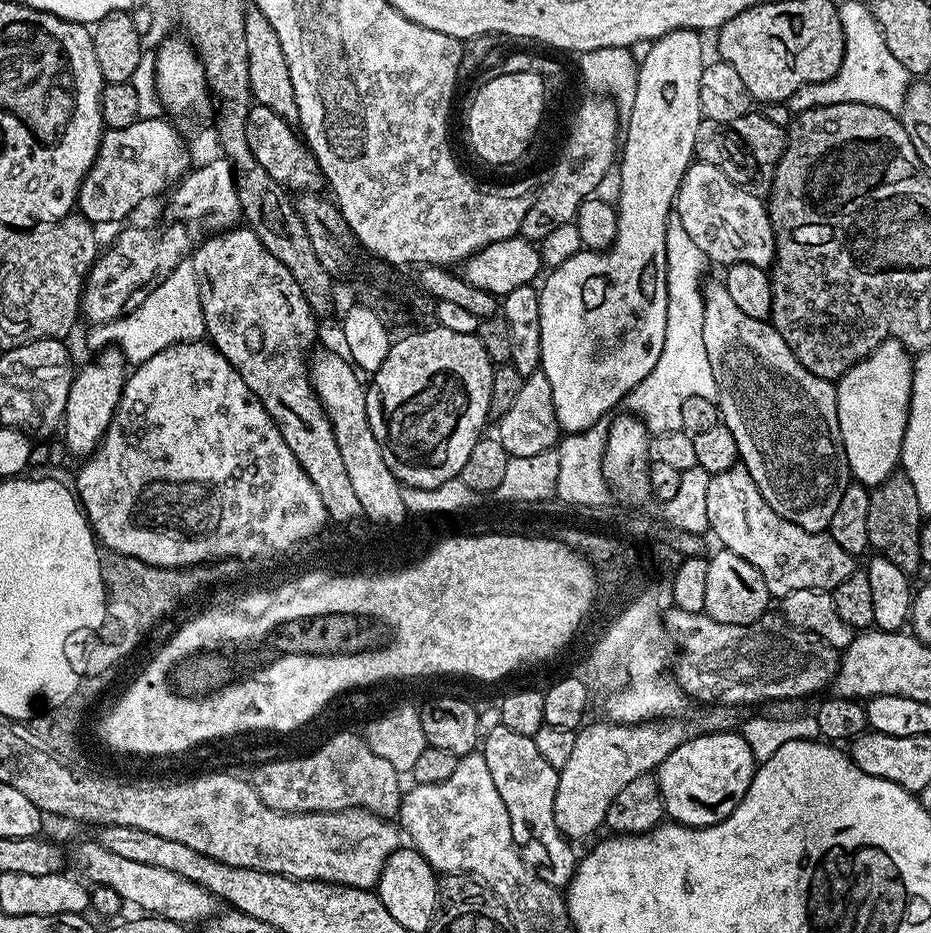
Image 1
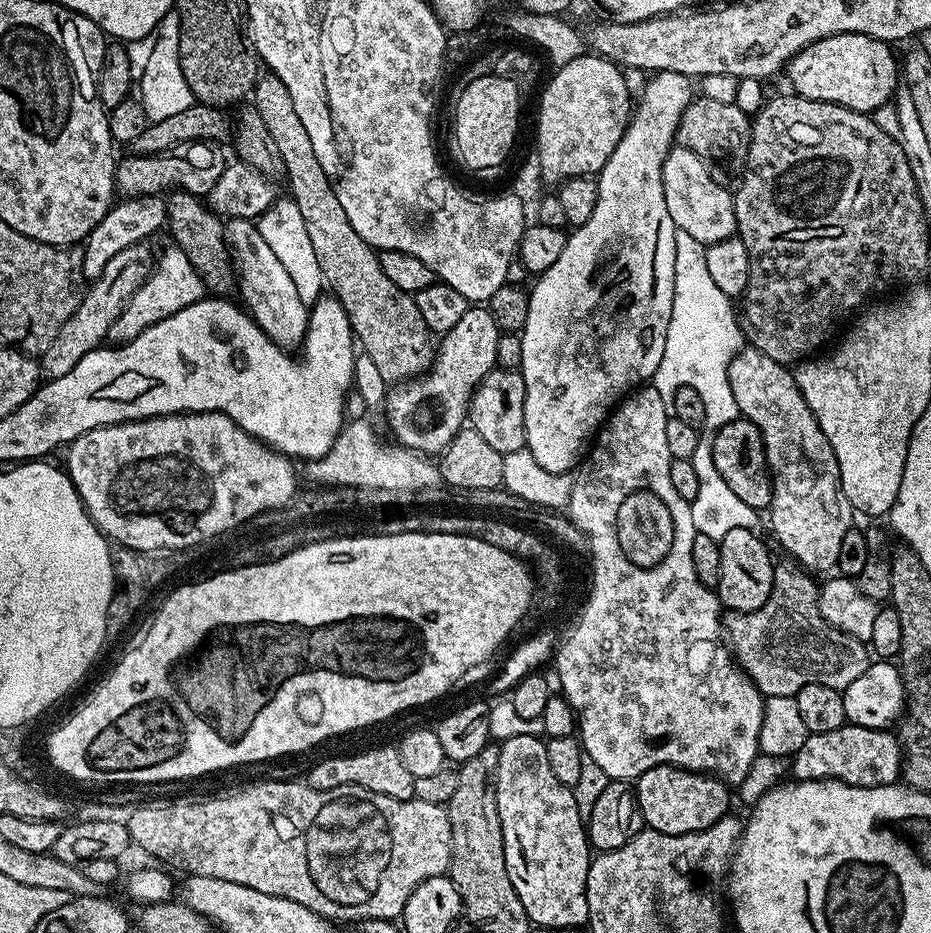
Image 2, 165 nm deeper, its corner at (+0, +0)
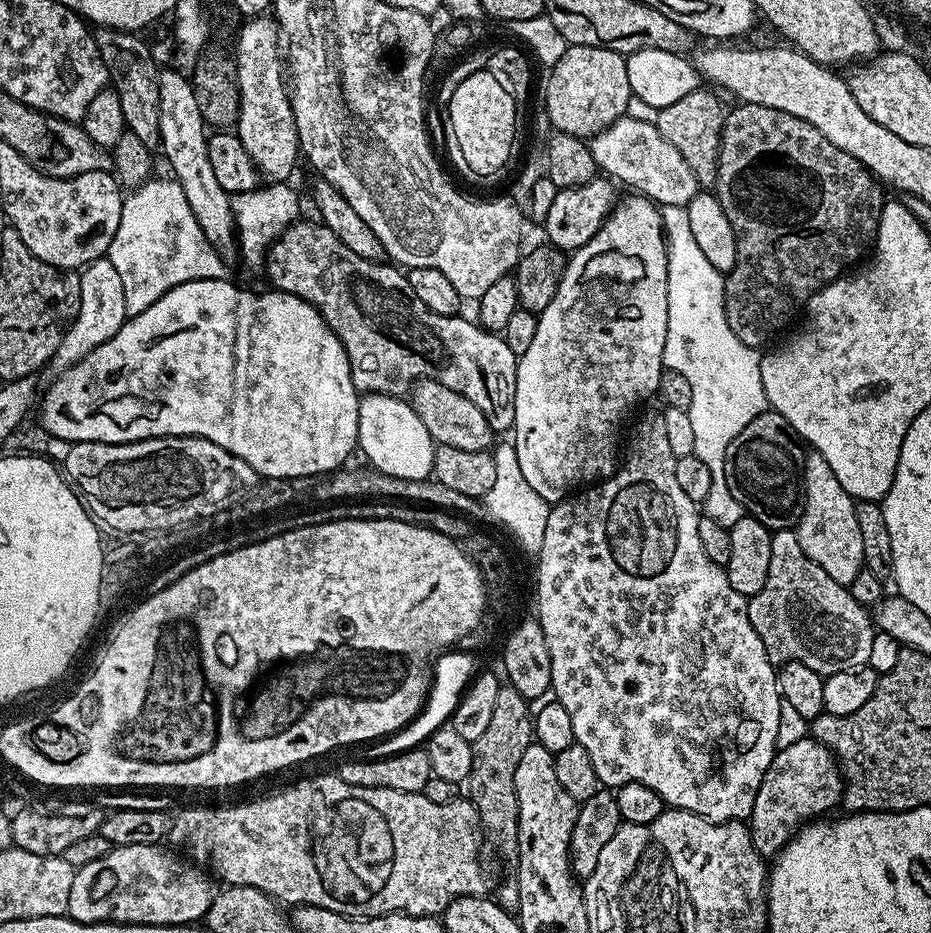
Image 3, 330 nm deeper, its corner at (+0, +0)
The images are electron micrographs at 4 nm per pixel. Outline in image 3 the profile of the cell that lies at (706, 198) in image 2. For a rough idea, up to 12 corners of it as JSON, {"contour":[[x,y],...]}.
{"contour":[[624,115],[591,137],[594,162],[657,205],[701,191],[655,124]]}

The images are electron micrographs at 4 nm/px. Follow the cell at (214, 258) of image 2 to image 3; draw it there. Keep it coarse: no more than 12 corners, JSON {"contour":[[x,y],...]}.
{"contour":[[135,32],[94,35],[127,131],[160,143],[156,60]]}

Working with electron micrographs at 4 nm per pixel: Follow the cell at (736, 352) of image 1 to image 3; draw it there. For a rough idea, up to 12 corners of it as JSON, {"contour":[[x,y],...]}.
{"contour":[[814,450],[798,546],[834,582],[864,568],[857,501]]}

